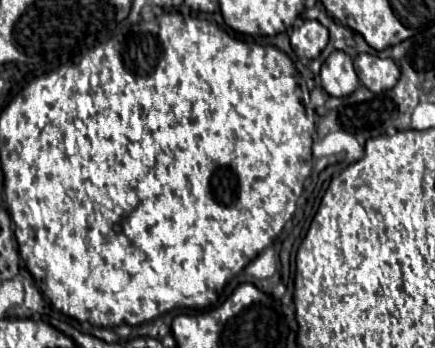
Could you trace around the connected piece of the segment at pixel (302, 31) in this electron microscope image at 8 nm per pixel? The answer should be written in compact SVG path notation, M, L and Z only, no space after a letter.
M304 21L300 27L292 29L290 41L298 57L316 59L328 43L328 29L318 21Z

